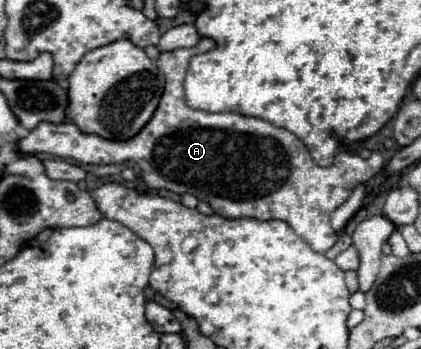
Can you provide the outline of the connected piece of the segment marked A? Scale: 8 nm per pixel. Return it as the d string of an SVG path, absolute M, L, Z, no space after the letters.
M202 38L194 48L162 52L158 58L160 72L166 76L166 88L150 122L128 140L106 140L98 134L84 134L74 122L52 126L42 122L26 138L20 140L24 154L54 154L74 158L82 164L124 164L148 160L148 186L164 188L176 194L194 194L208 202L216 214L224 218L258 218L284 220L292 230L316 252L330 250L338 234L330 226L330 214L348 200L360 182L372 180L384 168L380 152L370 158L348 152L342 144L332 166L318 166L310 158L300 138L274 124L244 116L240 112L212 114L194 110L184 100L184 76L192 56L208 52L216 46L212 38Z

